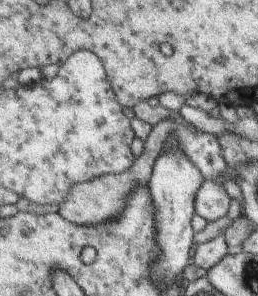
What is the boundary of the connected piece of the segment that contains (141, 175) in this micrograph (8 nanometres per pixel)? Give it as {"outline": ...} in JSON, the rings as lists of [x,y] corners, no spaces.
{"outline":[[[170,119],[153,126],[145,142],[144,153],[140,157],[135,158],[134,165],[123,174],[102,175],[98,179],[78,183],[78,185],[72,187],[68,199],[64,203],[60,203],[58,207],[64,219],[80,225],[102,225],[106,221],[118,219],[124,213],[126,205],[128,205],[128,195],[134,193],[136,187],[140,187],[140,185],[149,185],[156,159],[160,157],[166,140],[175,126],[174,121],[170,121]]]}

